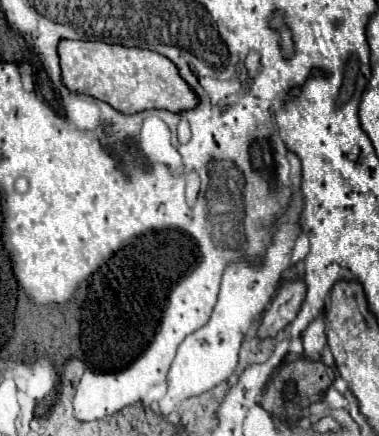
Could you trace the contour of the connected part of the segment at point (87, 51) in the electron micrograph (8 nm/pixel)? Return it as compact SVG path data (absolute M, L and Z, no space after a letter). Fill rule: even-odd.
M62 40L58 46L58 54L62 80L68 90L108 102L112 108L124 114L136 114L152 108L182 112L194 108L198 102L194 90L178 74L178 68L158 52L112 46L104 42Z

